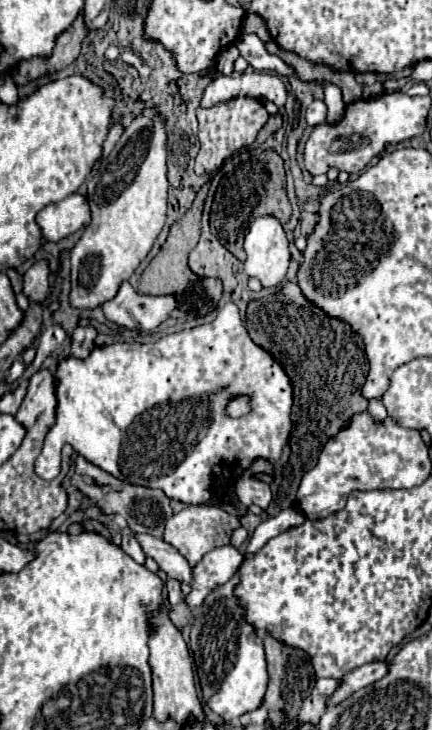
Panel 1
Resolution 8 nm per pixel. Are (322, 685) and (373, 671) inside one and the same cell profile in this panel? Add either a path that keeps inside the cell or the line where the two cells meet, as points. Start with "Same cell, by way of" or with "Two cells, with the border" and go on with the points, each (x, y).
Two cells, with the border (327, 698), (330, 698), (338, 690), (338, 687), (341, 687), (342, 680)

